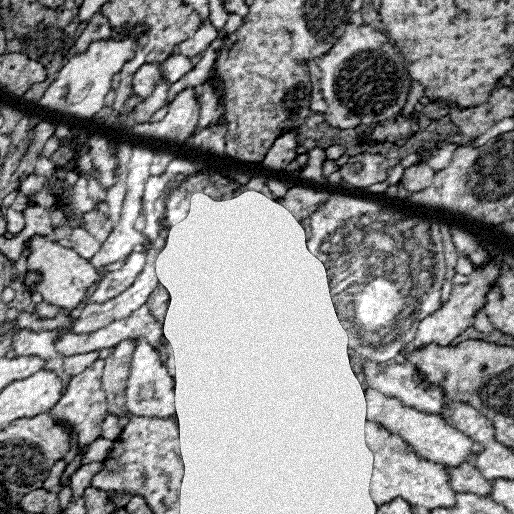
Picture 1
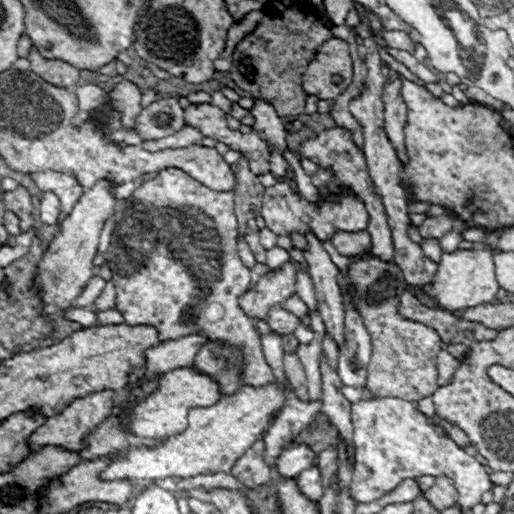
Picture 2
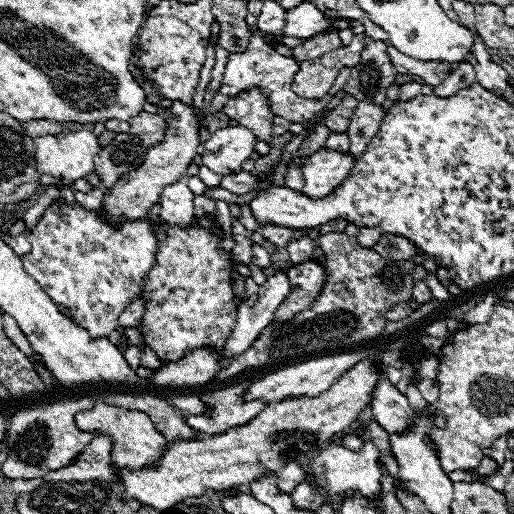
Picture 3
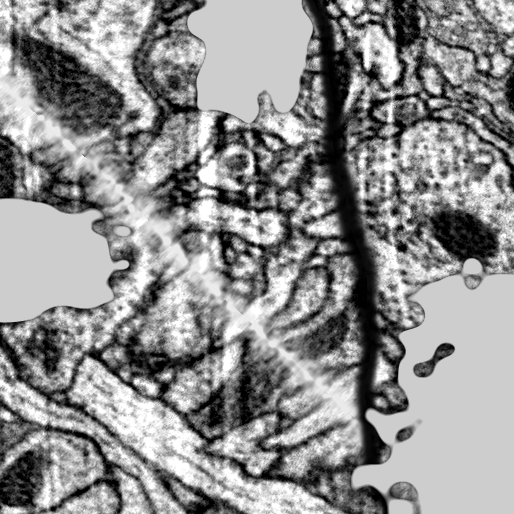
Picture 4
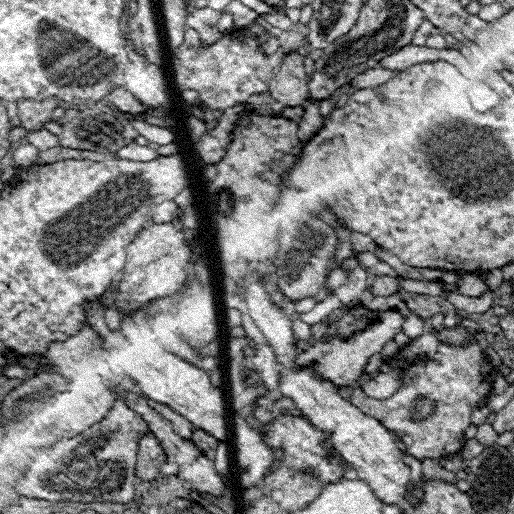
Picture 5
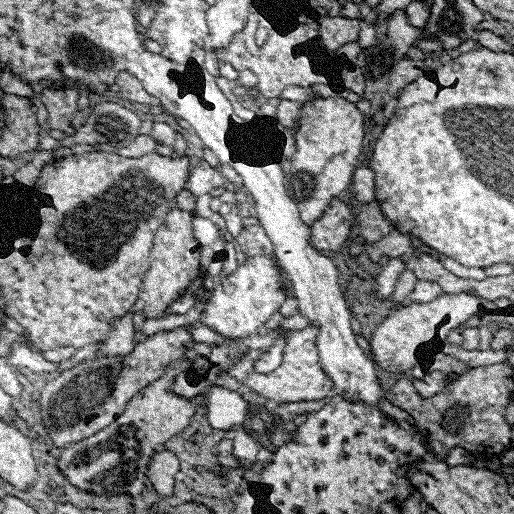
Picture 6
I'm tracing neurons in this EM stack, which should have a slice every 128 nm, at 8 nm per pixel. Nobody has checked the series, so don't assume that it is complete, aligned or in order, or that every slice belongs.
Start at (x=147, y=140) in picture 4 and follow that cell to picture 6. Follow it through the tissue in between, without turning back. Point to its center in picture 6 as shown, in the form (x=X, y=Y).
(x=132, y=89)

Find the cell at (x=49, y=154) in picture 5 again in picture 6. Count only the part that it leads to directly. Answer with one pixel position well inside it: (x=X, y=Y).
(x=143, y=145)

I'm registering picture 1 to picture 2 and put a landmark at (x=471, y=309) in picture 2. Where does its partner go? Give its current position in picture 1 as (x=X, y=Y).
(x=69, y=317)

